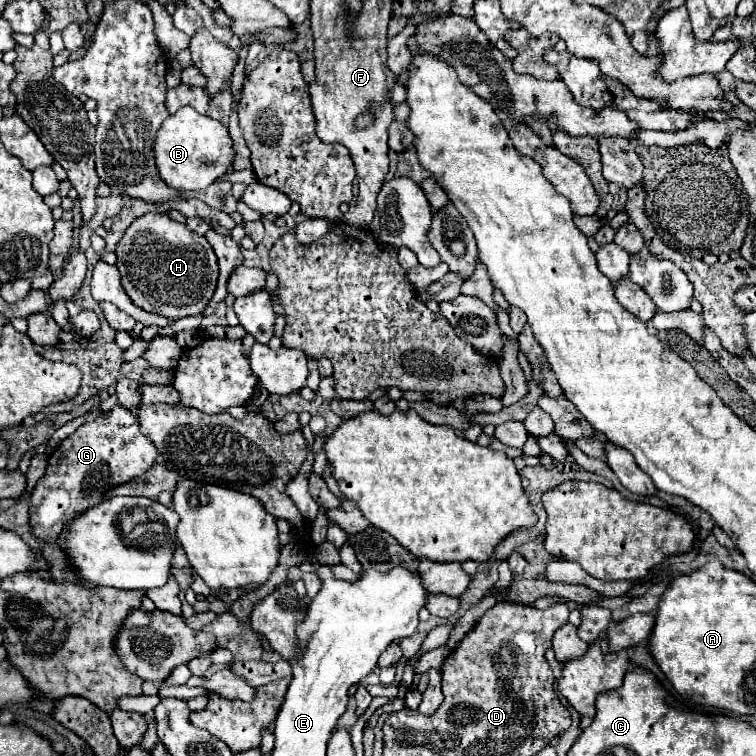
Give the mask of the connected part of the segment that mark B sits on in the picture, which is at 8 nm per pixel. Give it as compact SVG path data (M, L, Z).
M180 108L168 116L154 138L154 160L160 178L174 190L204 190L220 180L232 166L234 150L228 130L192 108Z

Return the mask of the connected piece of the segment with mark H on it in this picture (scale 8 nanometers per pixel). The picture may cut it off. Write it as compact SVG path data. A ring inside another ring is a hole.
M148 212L140 218L136 218L124 236L120 238L116 246L116 268L120 270L122 278L122 288L126 290L128 298L142 310L154 312L160 316L166 316L168 320L178 320L186 316L198 316L206 310L208 302L214 296L216 290L216 280L218 280L218 264L216 264L216 254L208 240L192 230L188 230L186 224L180 224L172 220L168 214L158 214L158 212Z

